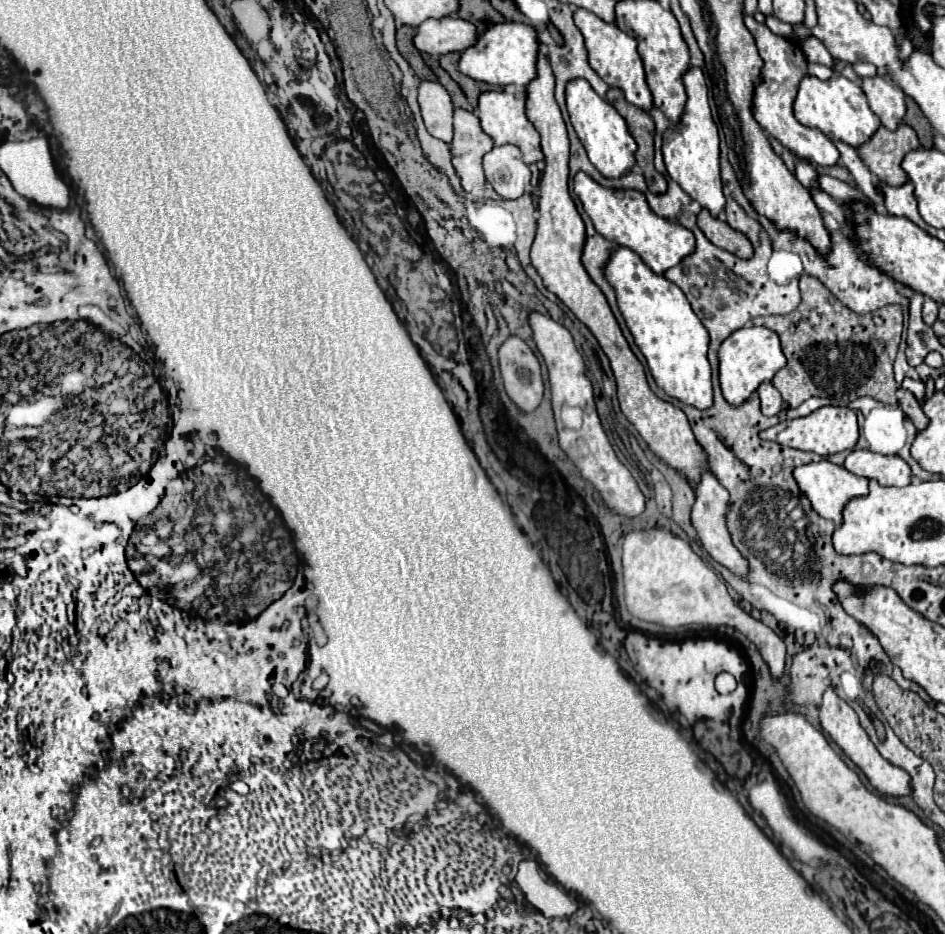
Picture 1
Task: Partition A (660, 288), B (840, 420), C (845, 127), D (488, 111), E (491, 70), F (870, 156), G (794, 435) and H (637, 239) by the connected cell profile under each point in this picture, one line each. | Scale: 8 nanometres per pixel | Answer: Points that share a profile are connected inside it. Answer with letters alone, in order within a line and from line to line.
A
B G
C
D
E
F
H

